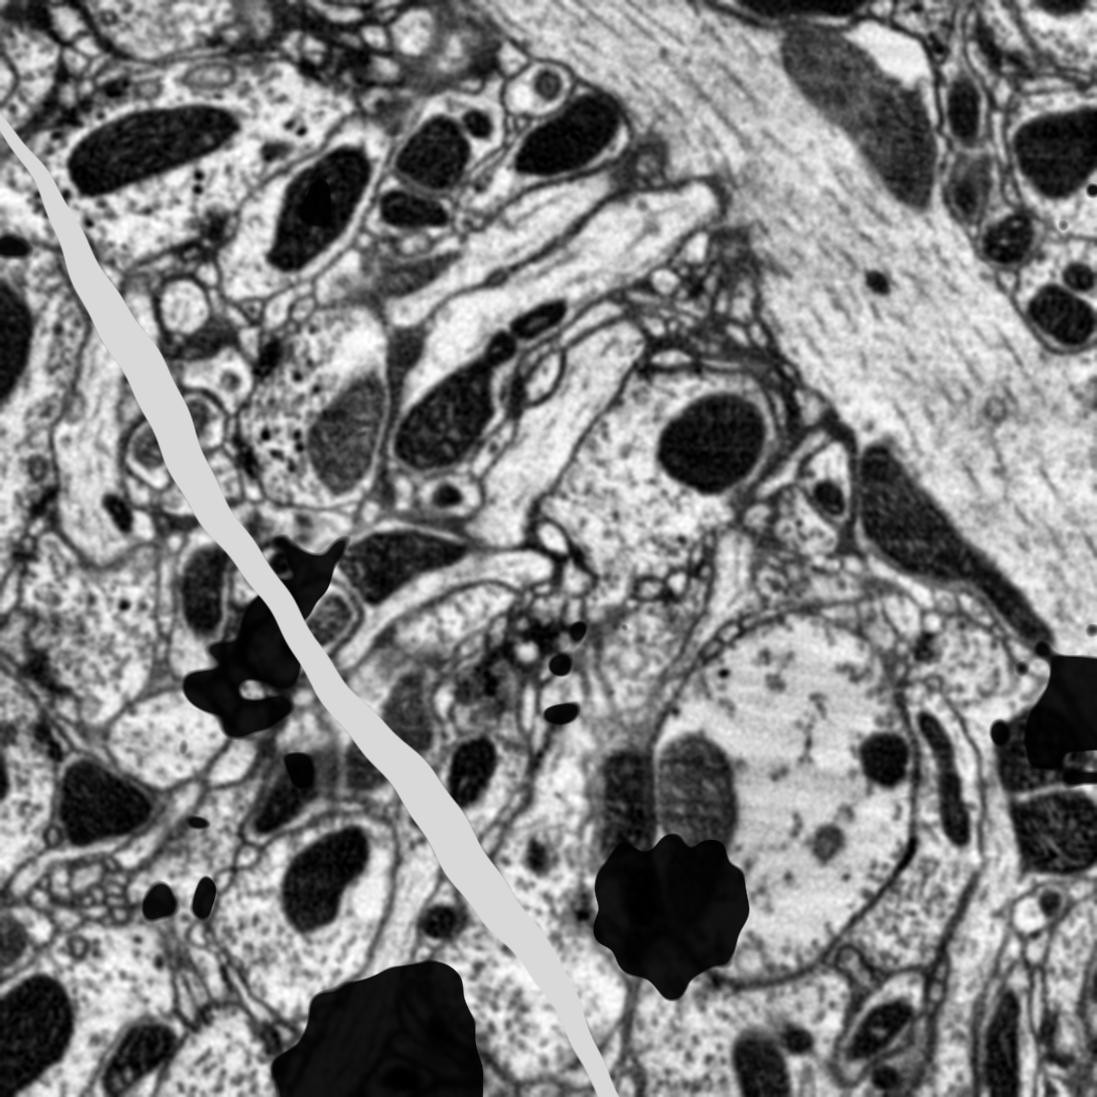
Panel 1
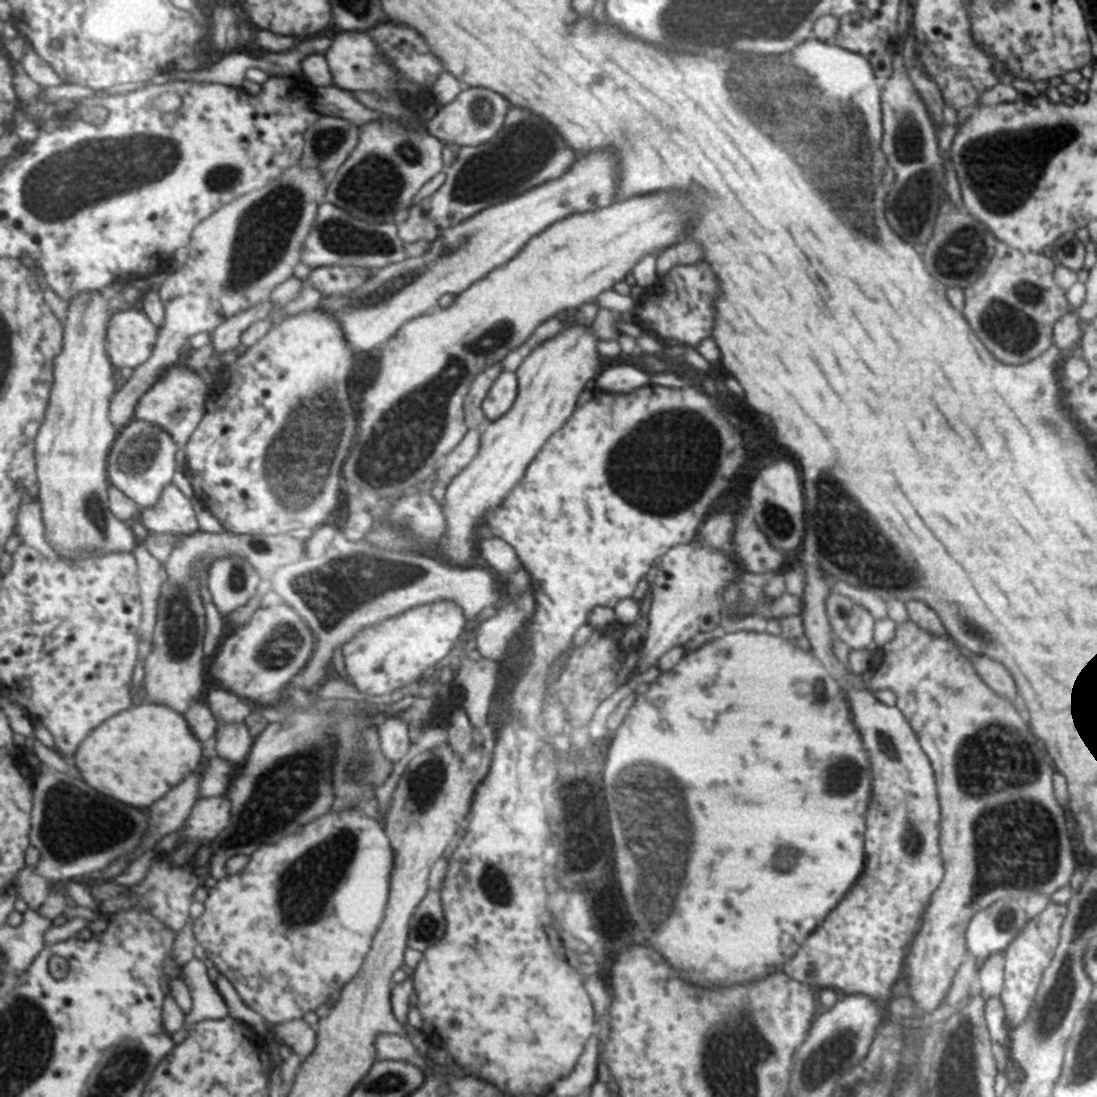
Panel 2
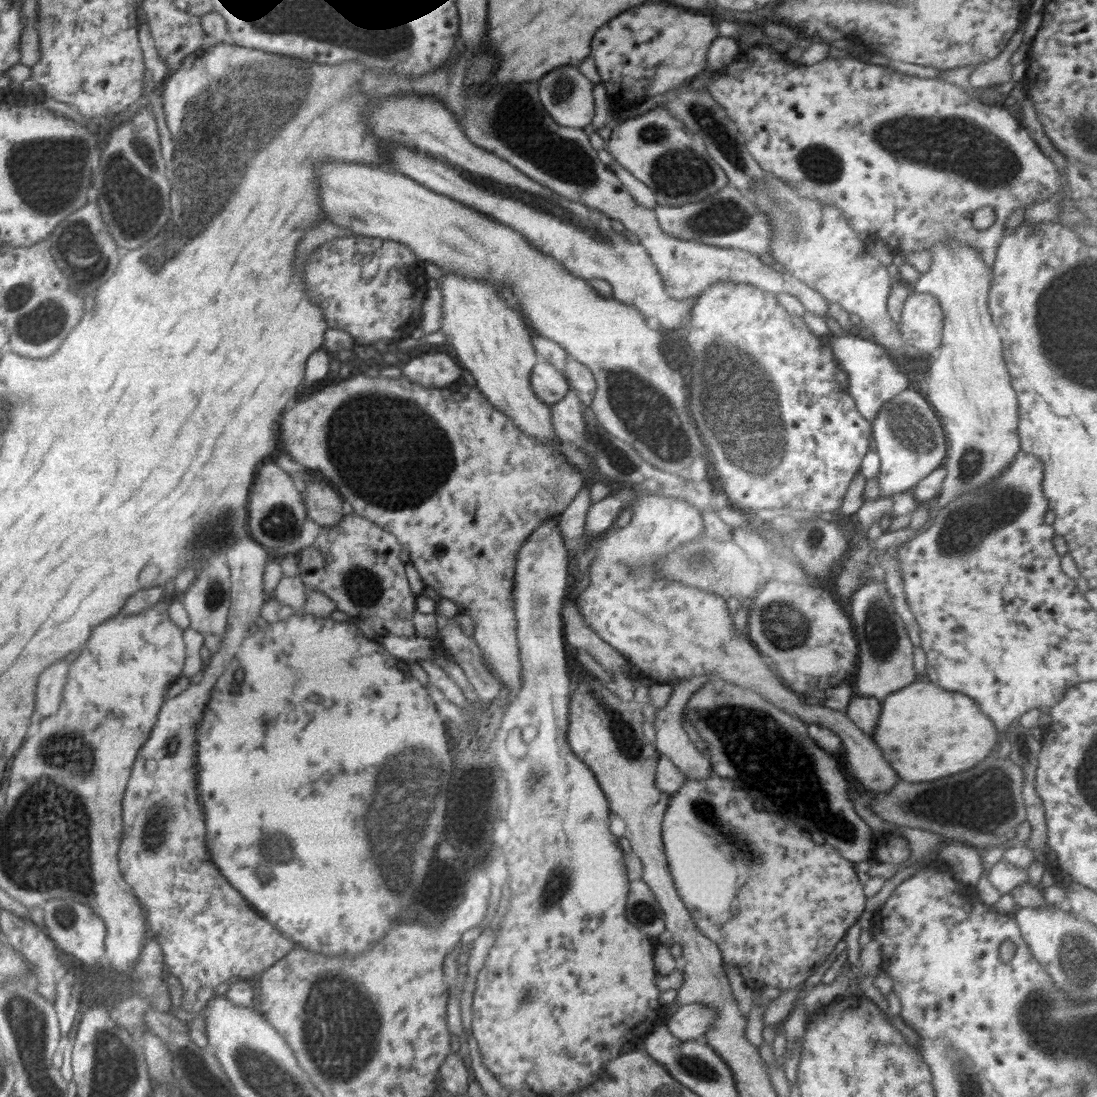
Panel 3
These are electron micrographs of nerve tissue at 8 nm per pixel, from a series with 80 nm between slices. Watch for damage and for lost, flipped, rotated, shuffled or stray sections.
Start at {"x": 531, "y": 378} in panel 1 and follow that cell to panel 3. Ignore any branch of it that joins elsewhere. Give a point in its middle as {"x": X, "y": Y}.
{"x": 546, "y": 382}

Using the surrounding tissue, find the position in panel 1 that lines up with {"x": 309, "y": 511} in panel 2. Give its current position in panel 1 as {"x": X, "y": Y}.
{"x": 355, "y": 487}

